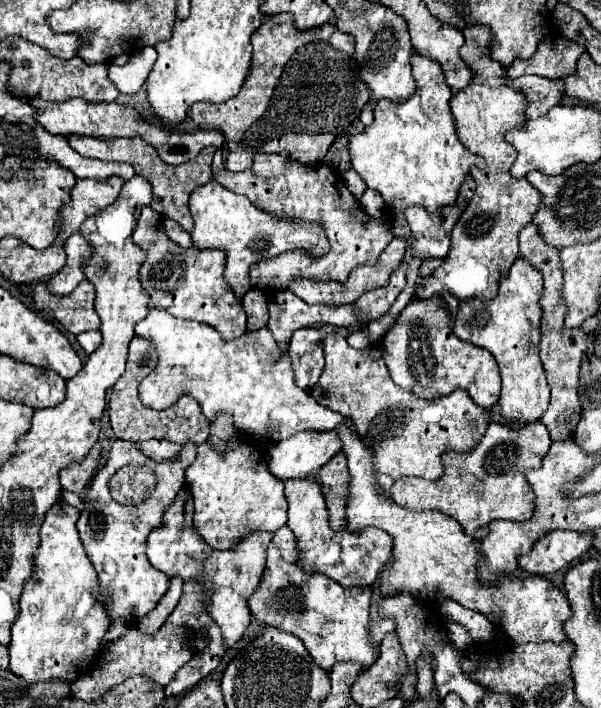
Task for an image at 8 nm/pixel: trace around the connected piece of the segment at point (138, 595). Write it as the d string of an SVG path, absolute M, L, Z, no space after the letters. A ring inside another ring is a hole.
M113 440L107 464L93 478L93 482L89 486L89 492L85 496L85 510L79 516L77 530L79 530L79 536L81 536L83 546L87 550L87 556L93 562L97 574L99 574L99 588L97 588L99 594L97 594L97 598L103 600L105 592L109 592L111 598L113 598L111 604L105 604L111 620L115 620L119 616L129 620L129 622L135 622L135 620L143 618L147 612L151 612L157 606L161 596L169 590L169 576L165 576L163 572L155 570L149 564L147 554L145 554L145 544L147 544L149 532L163 526L163 514L173 504L179 490L183 488L185 468L193 464L195 456L197 456L197 446L183 444L183 454L177 460L155 462L155 460L149 460L147 456L141 456L141 452L137 452L137 444L129 444L125 440ZM117 474L123 476L123 482L119 486L111 486L111 478L115 478Z

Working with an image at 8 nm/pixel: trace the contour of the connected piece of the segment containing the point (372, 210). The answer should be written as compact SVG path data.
M367 190L367 192L361 196L359 204L361 204L361 208L365 208L365 212L367 212L369 216L381 216L385 202L383 202L383 196L381 196L379 192Z

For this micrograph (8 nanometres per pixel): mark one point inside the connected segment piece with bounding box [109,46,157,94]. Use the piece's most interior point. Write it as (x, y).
(129, 78)

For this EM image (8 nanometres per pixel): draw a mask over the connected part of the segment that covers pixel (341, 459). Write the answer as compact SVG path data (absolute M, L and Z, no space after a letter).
M343 452L333 456L319 472L317 478L321 480L323 494L327 500L327 510L331 516L331 528L335 532L341 532L347 528L347 518L345 518L345 508L347 508L347 498L349 498L349 468L347 468L347 458Z

